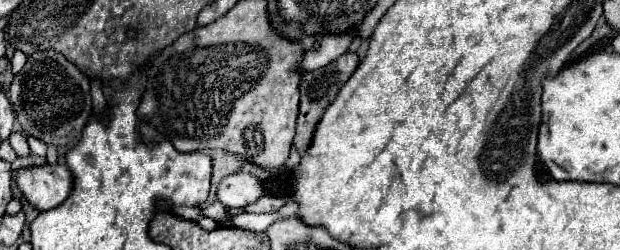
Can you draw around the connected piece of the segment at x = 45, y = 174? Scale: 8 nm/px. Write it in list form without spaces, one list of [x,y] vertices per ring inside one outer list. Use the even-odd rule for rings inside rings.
[[[44,164],[16,170],[16,184],[24,200],[38,212],[50,210],[66,200],[72,176],[64,164]]]

